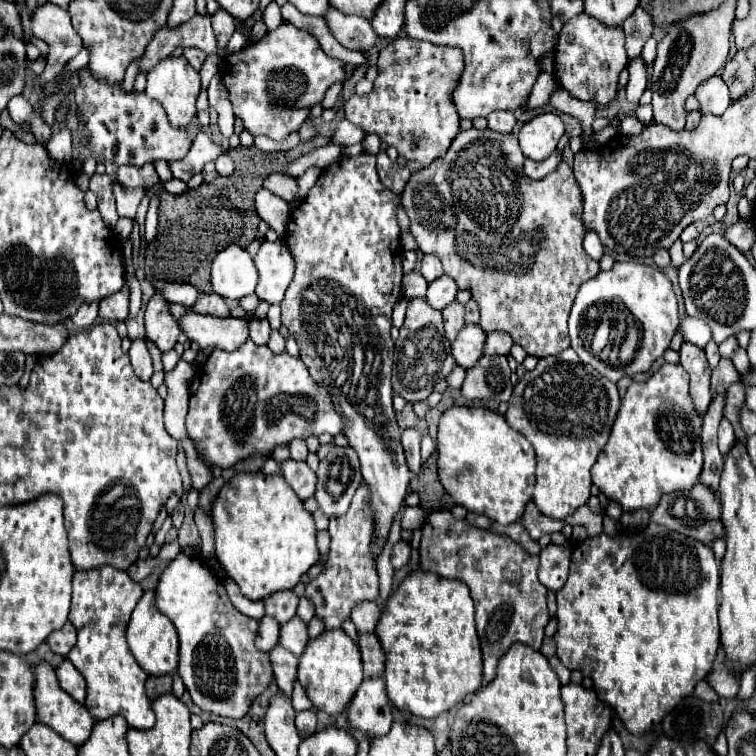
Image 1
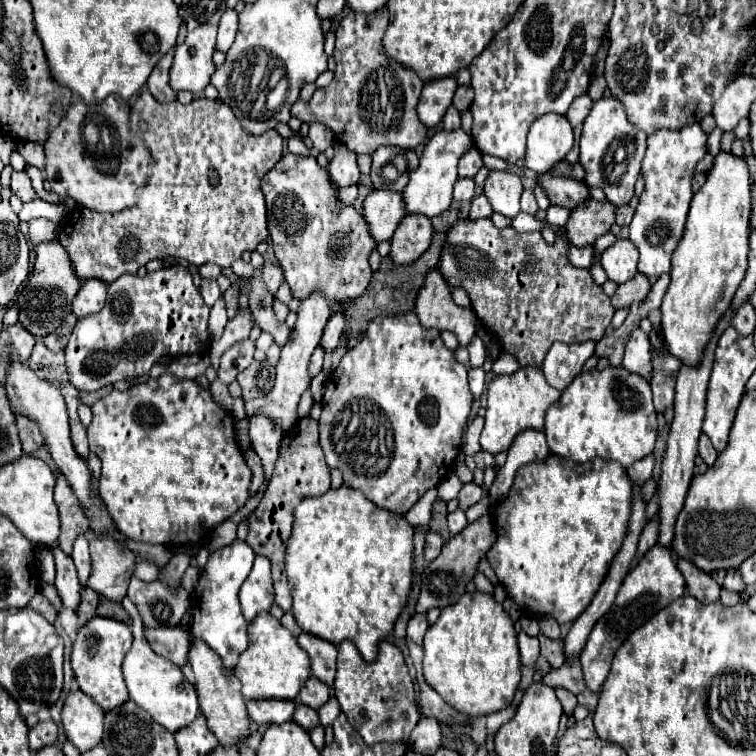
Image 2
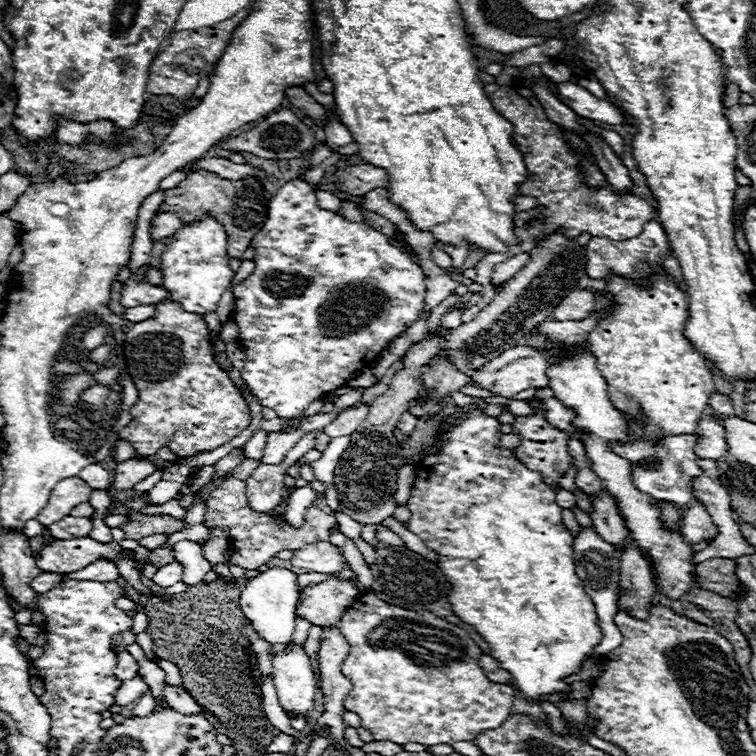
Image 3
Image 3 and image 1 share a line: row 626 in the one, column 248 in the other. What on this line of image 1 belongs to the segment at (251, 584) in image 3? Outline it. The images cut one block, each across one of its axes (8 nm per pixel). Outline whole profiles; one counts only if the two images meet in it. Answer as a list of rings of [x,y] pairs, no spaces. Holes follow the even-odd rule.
[[[240,246],[222,250],[212,262],[210,282],[214,292],[222,298],[240,300],[252,294],[258,284],[258,272],[254,268],[252,256]]]

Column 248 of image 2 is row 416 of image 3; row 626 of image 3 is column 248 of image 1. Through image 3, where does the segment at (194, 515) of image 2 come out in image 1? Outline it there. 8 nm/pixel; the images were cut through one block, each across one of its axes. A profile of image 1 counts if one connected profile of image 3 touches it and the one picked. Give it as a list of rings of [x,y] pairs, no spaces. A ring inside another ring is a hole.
[[[262,472],[234,476],[218,494],[212,508],[212,522],[216,532],[216,556],[226,574],[238,584],[240,592],[250,600],[264,600],[274,592],[292,590],[300,578],[320,560],[316,546],[316,524],[304,502],[286,484],[284,476],[266,476]]]

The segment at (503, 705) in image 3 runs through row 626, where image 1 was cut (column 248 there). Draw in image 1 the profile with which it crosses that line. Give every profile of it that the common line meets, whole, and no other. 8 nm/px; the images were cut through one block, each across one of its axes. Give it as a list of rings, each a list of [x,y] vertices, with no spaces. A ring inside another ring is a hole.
[[[246,340],[234,352],[214,350],[206,364],[198,368],[196,380],[190,384],[190,410],[186,418],[188,436],[192,438],[198,456],[206,464],[222,470],[252,456],[270,456],[276,446],[290,444],[294,438],[306,440],[308,436],[320,436],[324,432],[336,436],[342,432],[342,426],[330,394],[322,384],[312,380],[300,358],[294,358],[288,352],[274,354],[268,346],[256,346],[252,340]]]

